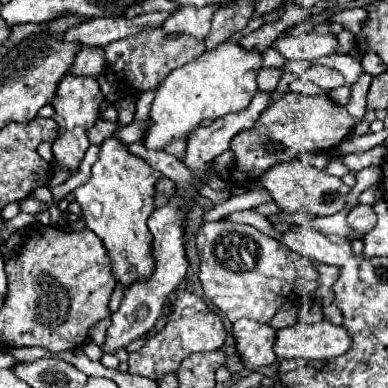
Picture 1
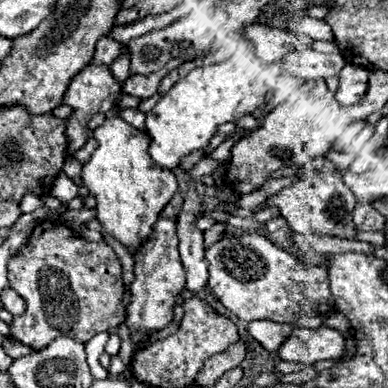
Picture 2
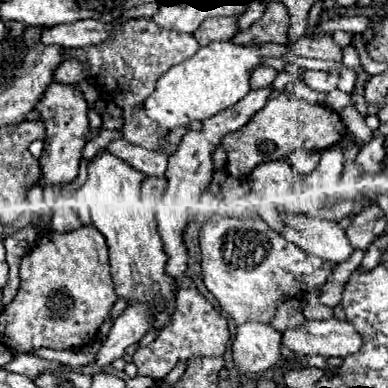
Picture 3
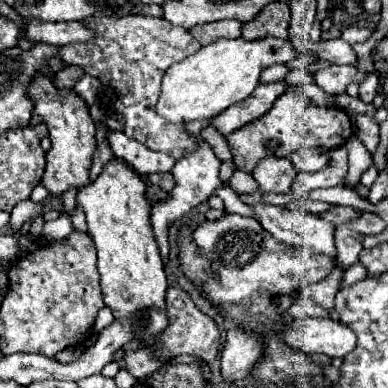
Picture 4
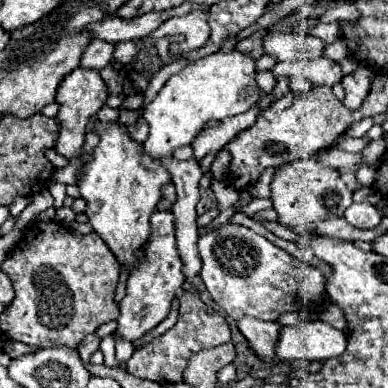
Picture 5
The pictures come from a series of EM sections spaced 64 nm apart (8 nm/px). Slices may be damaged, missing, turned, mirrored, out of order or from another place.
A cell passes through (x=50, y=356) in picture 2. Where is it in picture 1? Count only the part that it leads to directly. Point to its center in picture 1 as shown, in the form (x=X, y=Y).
(x=60, y=380)

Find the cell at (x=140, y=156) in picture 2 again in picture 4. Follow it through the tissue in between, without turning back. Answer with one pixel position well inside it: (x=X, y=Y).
(x=133, y=284)

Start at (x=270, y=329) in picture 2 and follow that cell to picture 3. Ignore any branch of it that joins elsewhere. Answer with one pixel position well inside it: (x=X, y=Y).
(x=258, y=346)

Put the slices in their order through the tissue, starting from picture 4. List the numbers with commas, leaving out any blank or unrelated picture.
4, 3, 1, 5, 2

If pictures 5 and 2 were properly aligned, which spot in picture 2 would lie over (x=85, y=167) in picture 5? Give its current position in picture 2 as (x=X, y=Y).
(x=89, y=170)

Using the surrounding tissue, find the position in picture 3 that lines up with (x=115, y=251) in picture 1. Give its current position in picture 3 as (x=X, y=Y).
(x=123, y=250)

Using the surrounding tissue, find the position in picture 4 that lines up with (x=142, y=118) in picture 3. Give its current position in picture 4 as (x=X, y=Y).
(x=150, y=117)

